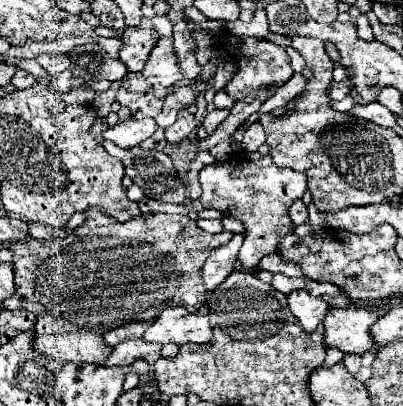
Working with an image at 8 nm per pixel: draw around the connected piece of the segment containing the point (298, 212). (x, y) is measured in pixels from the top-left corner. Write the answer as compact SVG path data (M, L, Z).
M297 201L297 203L293 205L293 209L289 209L289 215L291 215L291 219L293 219L295 225L301 225L301 223L307 223L307 221L309 221L307 207L305 207L303 201Z

